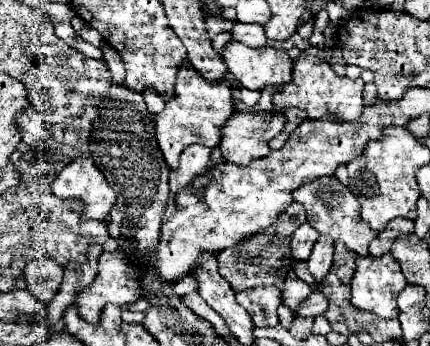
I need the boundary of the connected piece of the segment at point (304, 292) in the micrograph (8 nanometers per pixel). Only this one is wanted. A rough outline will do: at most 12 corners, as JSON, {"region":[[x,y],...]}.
{"region":[[292,265],[286,273],[282,299],[290,309],[312,293],[296,277]]}

